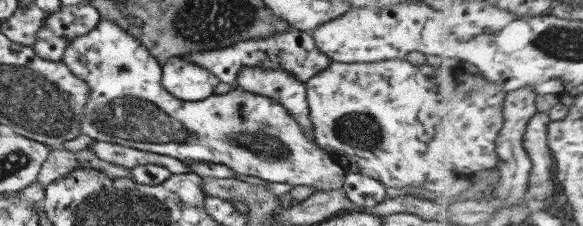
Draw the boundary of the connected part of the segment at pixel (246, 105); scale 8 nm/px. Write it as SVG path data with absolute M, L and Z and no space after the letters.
M100 19L87 34L70 40L61 62L79 79L88 82L90 99L81 121L82 134L95 141L112 142L170 156L177 160L208 162L228 166L236 174L257 176L267 182L286 182L291 186L311 186L318 191L343 187L344 168L304 131L302 124L280 102L243 89L213 94L200 101L183 101L167 92L162 85L162 64L132 34L109 19Z

